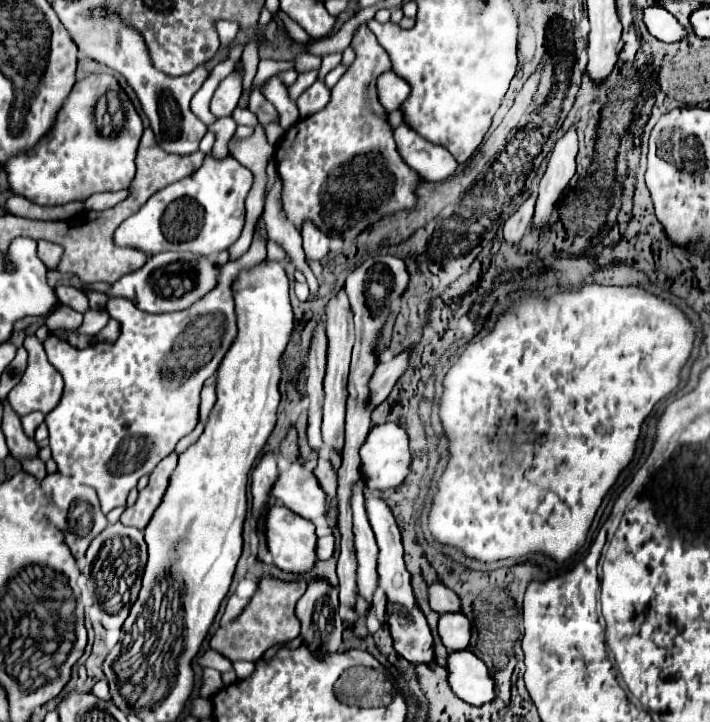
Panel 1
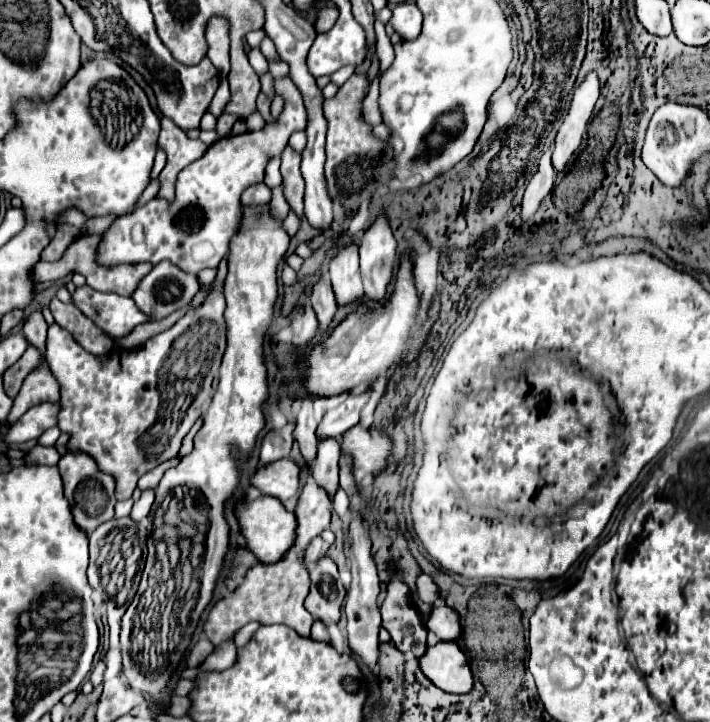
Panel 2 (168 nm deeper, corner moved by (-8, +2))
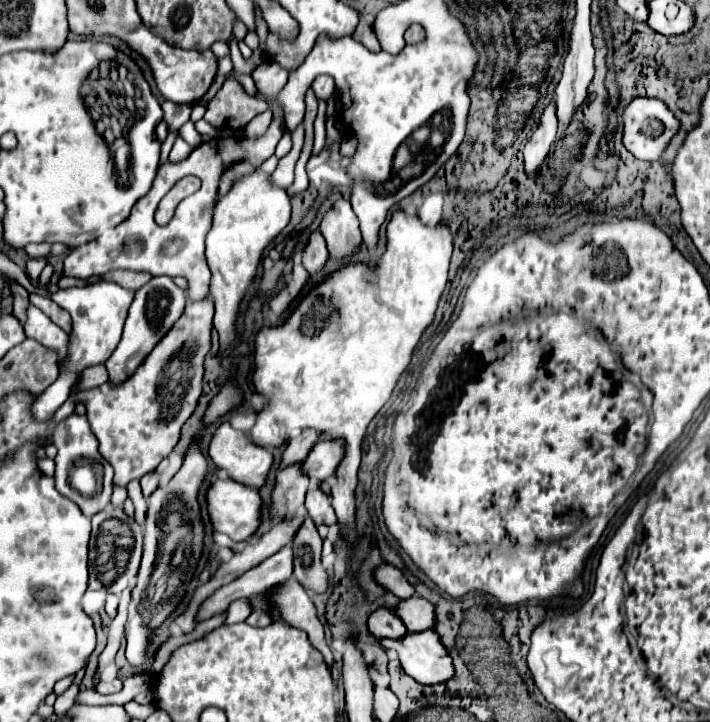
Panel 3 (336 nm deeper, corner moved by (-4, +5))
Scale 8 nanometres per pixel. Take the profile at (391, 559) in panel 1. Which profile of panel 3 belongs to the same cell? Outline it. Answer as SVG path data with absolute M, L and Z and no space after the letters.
M379 607L367 621L369 625L369 631L377 637L377 639L383 639L383 637L389 637L389 639L401 639L405 637L407 629L405 629L405 623L397 617L397 613L391 609L391 607Z

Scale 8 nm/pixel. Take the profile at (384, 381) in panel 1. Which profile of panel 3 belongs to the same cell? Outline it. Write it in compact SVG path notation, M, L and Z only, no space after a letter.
M303 429L297 437L293 437L283 453L283 463L281 467L287 467L291 463L299 463L299 461L305 461L305 457L309 455L309 449L321 441L321 433L313 433L313 429Z

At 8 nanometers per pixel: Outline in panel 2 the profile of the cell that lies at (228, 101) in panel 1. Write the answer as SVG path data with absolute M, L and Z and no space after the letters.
M226 77L220 79L219 88L215 92L211 103L209 104L209 112L213 116L221 116L225 104L229 102L229 83Z

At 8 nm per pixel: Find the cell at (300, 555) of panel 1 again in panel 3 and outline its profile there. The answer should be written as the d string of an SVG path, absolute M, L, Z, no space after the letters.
M217 479L207 493L207 501L209 501L209 517L213 521L215 531L229 535L235 543L249 541L257 533L259 519L261 519L261 503L263 503L257 489L245 487L231 479L227 481Z

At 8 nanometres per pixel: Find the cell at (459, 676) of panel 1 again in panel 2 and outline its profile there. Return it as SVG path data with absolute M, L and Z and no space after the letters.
M455 642L427 644L419 668L437 688L451 694L465 694L473 688L473 676L465 652Z

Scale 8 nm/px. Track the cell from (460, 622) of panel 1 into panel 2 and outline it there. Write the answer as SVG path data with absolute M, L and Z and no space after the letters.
M437 604L431 608L431 614L425 622L425 628L437 640L457 640L461 636L459 614L445 604Z

